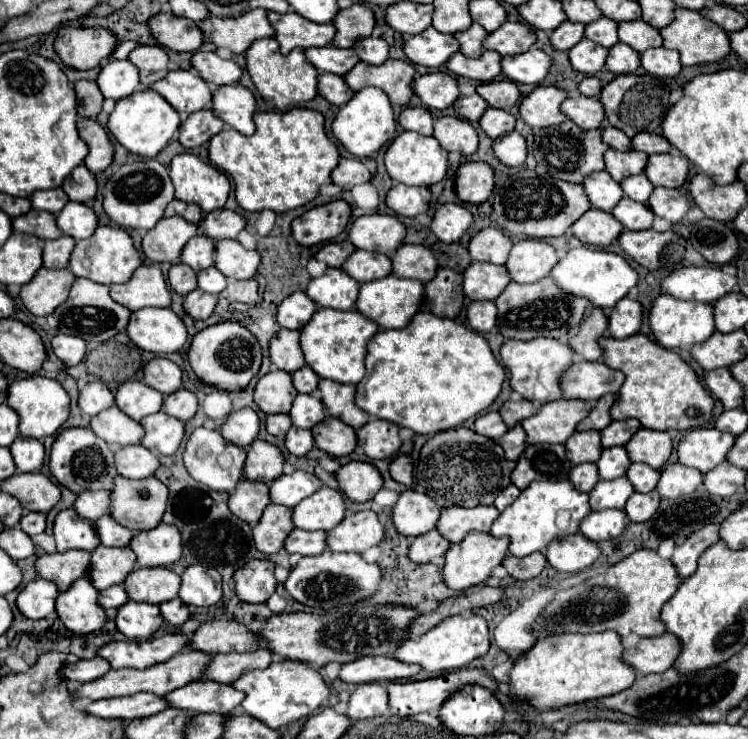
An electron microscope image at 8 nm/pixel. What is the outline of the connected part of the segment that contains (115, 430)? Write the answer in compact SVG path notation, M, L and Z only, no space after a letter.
M111 407L101 415L95 415L89 427L109 445L121 445L121 447L141 443L141 435L145 435L141 423L129 419L129 415L125 415L117 407Z

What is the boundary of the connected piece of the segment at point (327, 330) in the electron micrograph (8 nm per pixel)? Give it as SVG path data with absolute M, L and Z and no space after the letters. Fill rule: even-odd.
M321 307L301 329L301 349L305 353L305 363L323 379L333 379L337 383L359 383L365 375L367 343L377 331L377 323L365 319L365 315L355 309L337 311Z

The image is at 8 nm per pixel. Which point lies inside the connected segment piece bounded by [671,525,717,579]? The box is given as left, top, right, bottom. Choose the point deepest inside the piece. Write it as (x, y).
(685, 556)

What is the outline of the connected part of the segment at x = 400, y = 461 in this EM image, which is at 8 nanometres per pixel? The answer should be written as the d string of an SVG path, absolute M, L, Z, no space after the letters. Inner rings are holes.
M397 455L391 463L391 477L397 483L403 483L405 487L411 487L413 483L413 461L409 455Z

